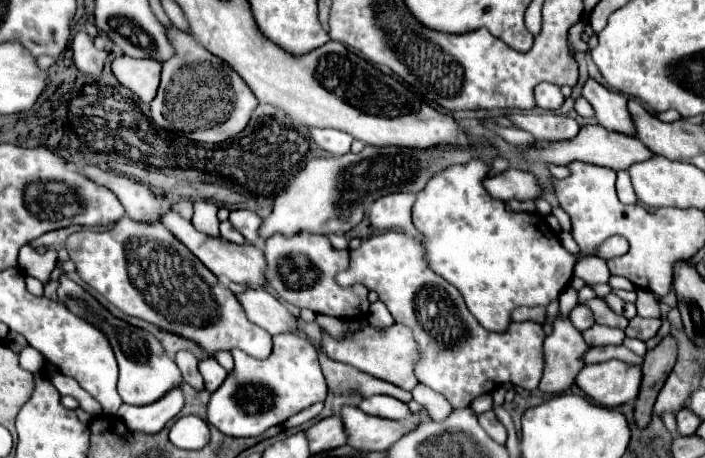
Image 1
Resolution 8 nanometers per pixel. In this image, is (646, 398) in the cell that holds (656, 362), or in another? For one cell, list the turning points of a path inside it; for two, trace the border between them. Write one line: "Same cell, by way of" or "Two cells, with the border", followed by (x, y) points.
Same cell, by way of (650, 380)

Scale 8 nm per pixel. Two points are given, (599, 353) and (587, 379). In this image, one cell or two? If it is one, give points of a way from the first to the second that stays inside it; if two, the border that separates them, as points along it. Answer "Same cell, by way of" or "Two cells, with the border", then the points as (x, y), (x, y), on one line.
Two cells, with the border (585, 365), (599, 364), (600, 362), (607, 362), (608, 360), (613, 359), (620, 359), (622, 362), (627, 362), (628, 364), (641, 365)

